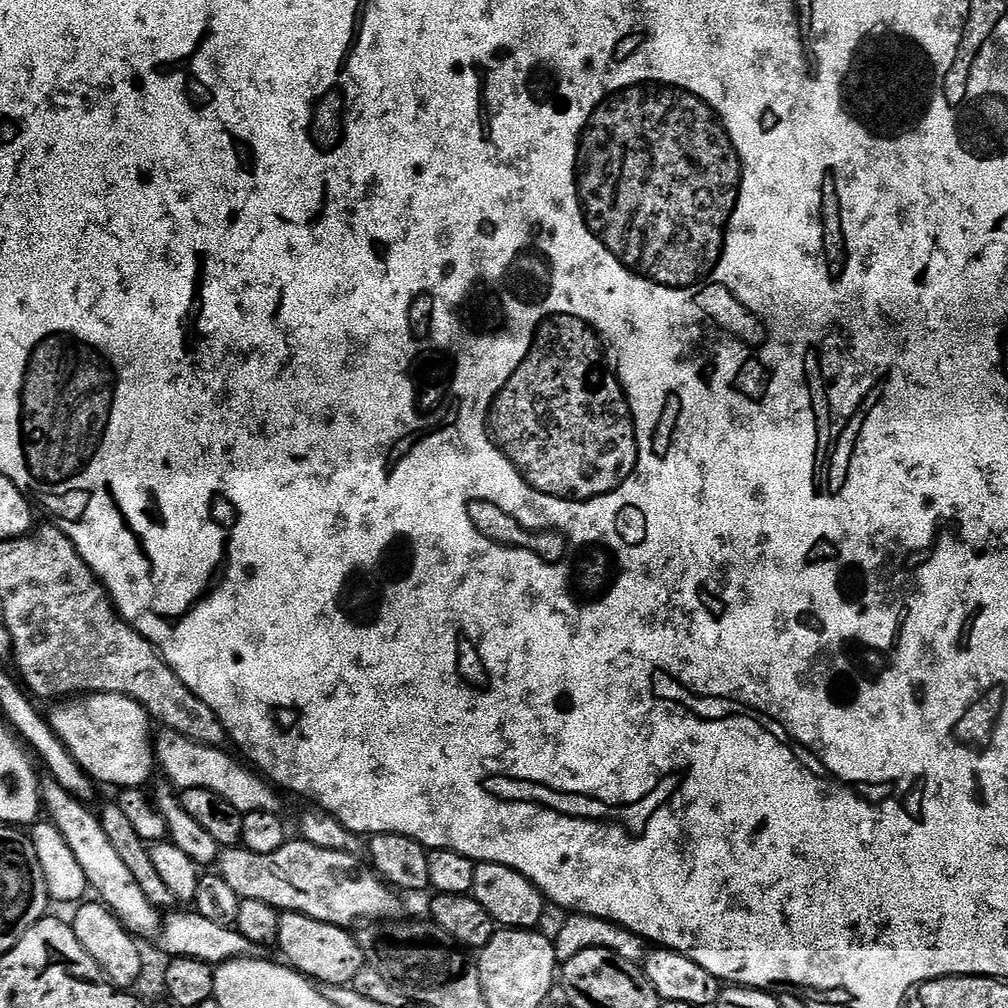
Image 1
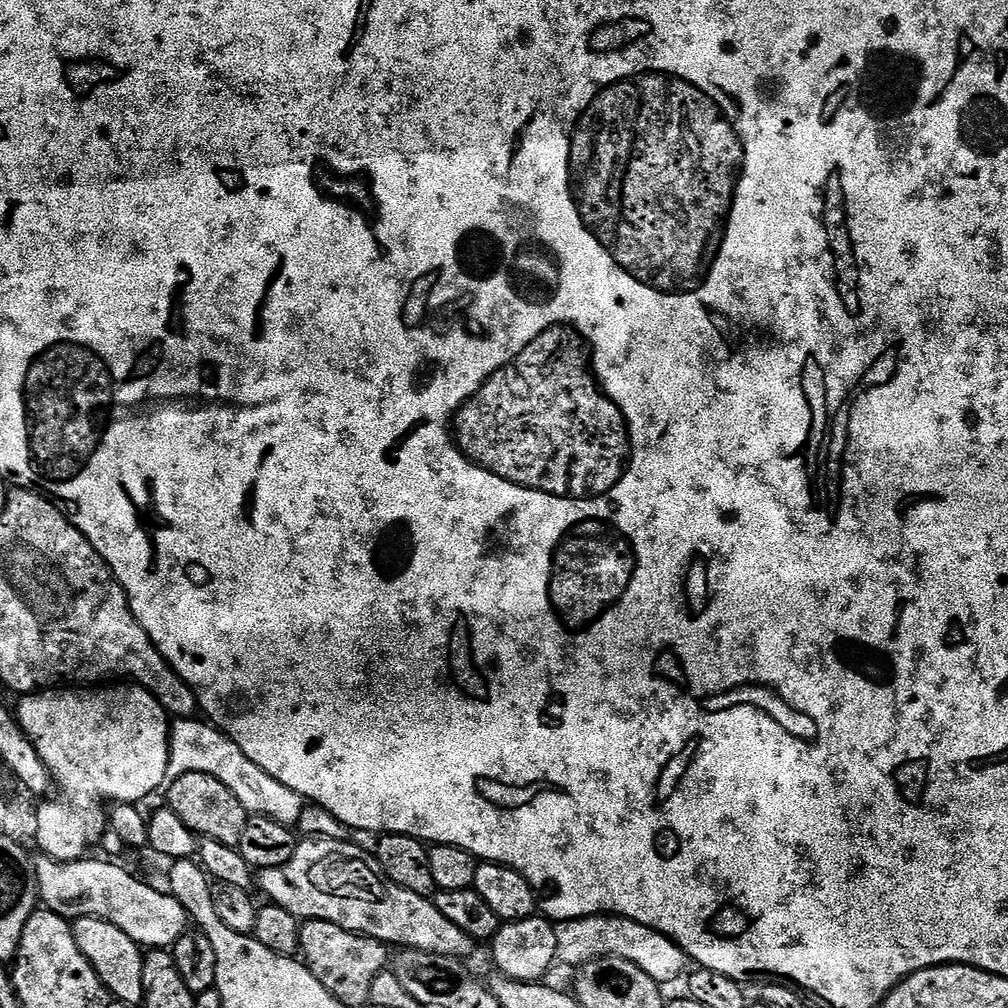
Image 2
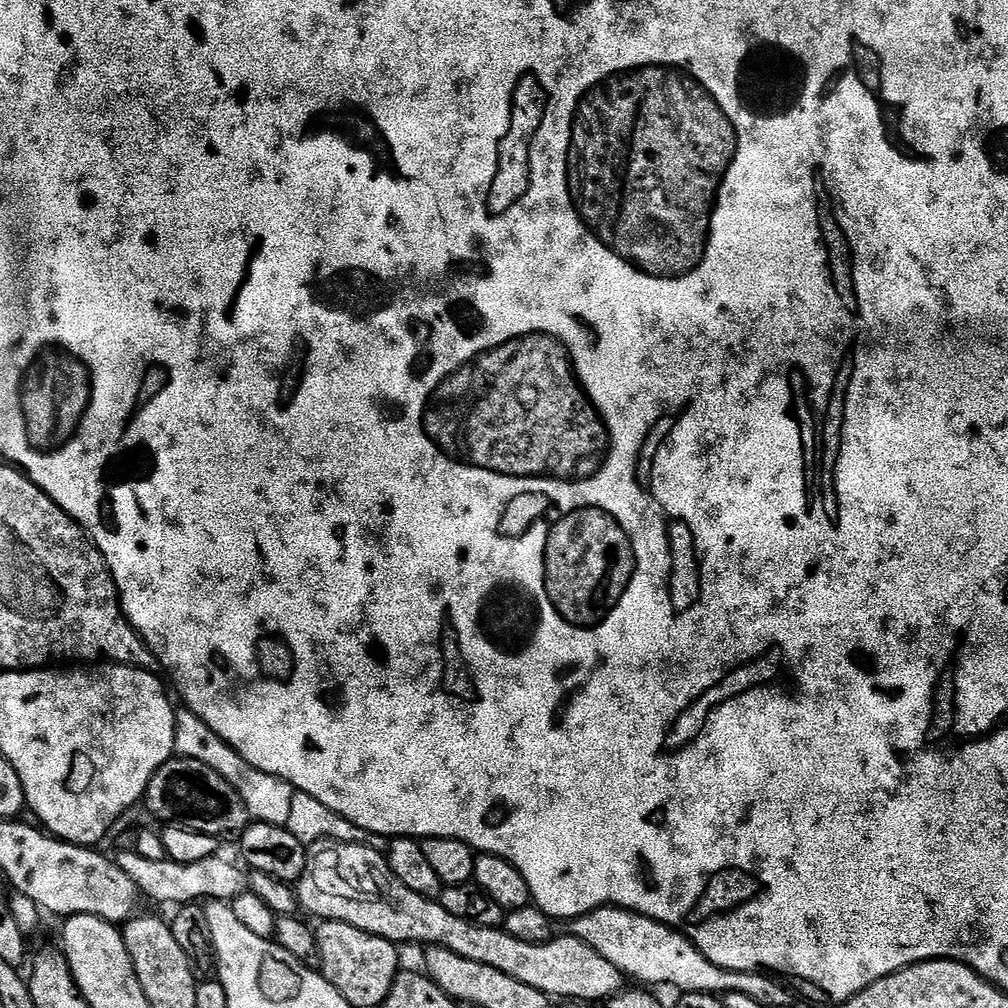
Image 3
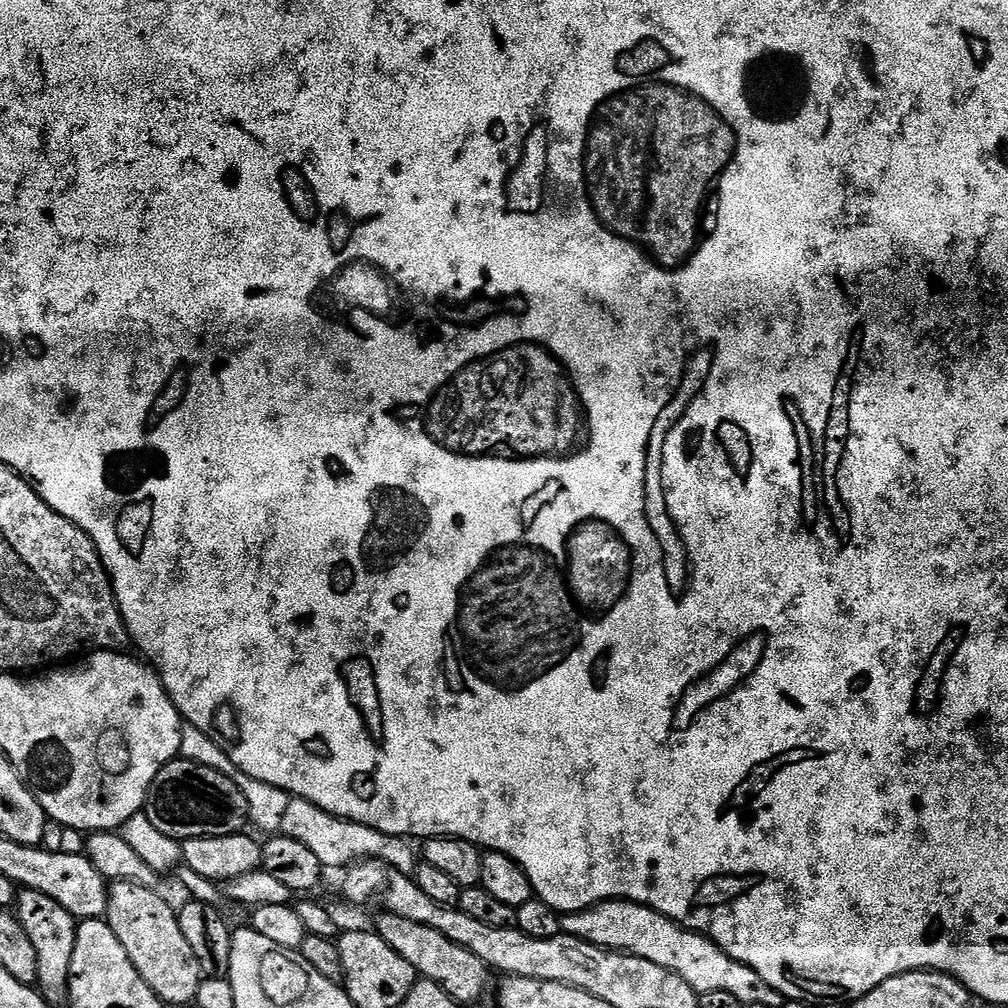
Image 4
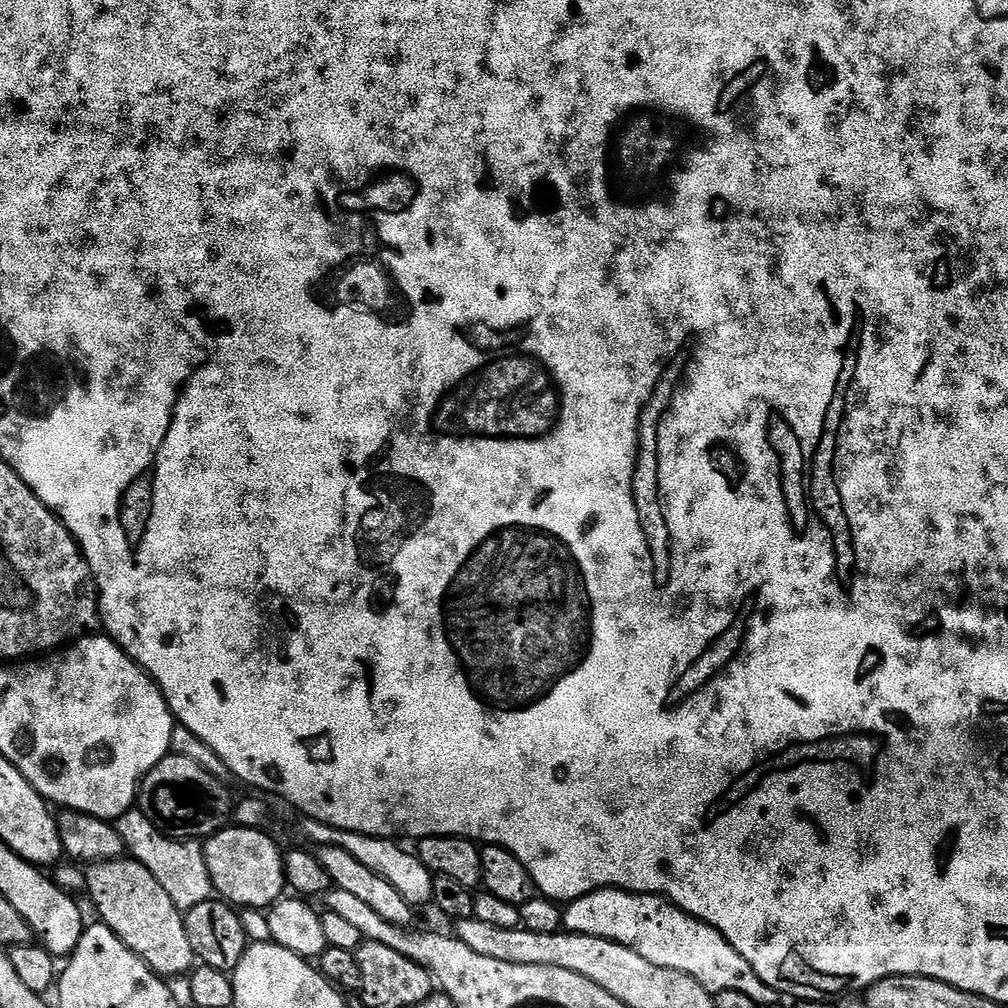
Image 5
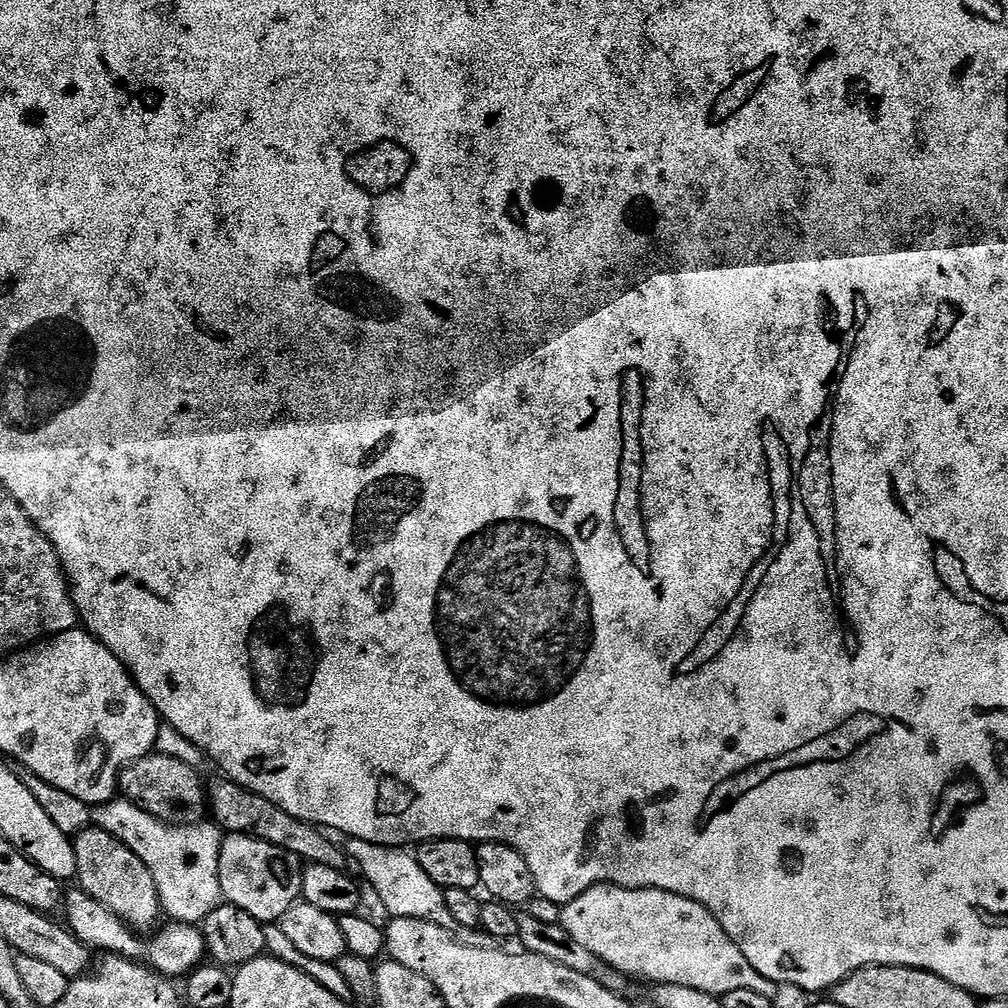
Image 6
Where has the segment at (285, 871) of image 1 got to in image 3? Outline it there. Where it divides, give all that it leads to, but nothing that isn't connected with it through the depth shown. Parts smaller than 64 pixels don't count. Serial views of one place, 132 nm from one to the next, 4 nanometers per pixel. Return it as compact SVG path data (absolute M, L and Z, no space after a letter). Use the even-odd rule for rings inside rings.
M329 843L321 847L320 853L311 857L304 877L295 885L296 897L300 900L300 907L309 917L320 916L321 921L337 920L346 922L350 926L358 926L358 930L366 930L375 936L381 936L395 942L397 945L424 944L454 950L454 954L462 954L462 958L470 958L473 962L482 962L492 966L524 982L527 986L541 991L549 998L561 996L564 1000L601 1000L607 1002L625 987L626 977L623 972L614 966L614 962L606 962L598 950L594 950L586 942L567 934L557 935L546 941L545 944L531 944L514 938L504 931L503 927L491 928L490 926L474 926L470 922L462 922L462 918L454 918L446 909L435 900L422 898L422 894L414 894L414 890L402 886L390 870L388 858L385 853L370 850L361 844Z

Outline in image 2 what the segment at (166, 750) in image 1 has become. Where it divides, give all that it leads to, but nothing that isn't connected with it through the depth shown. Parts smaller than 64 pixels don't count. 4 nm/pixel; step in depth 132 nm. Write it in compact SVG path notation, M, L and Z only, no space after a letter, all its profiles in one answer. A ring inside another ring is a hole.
M200 718L173 719L168 733L168 745L170 754L166 781L182 778L182 774L210 774L210 778L218 778L218 782L222 782L222 786L226 786L226 790L230 790L230 794L234 794L234 798L238 798L238 802L242 802L242 806L251 815L265 816L279 824L299 825L306 801L294 790L290 790L290 786L282 786L278 778L270 778L262 766L254 766L254 762L250 762L250 758L246 758L236 743L215 724Z

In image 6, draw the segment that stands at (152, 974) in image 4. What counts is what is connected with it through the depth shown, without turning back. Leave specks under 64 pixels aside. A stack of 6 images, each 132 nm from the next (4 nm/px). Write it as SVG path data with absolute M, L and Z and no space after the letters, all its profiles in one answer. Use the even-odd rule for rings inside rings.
M95 826L86 827L74 837L74 854L76 855L76 880L82 891L90 894L90 898L109 908L115 916L121 916L134 929L139 929L140 924L155 925L157 923L155 920L161 919L162 909L158 898L158 886L154 886L154 874L150 874L150 870L146 870L146 862L142 862L142 858L138 858L138 854L130 850L130 846L114 838L114 834Z

